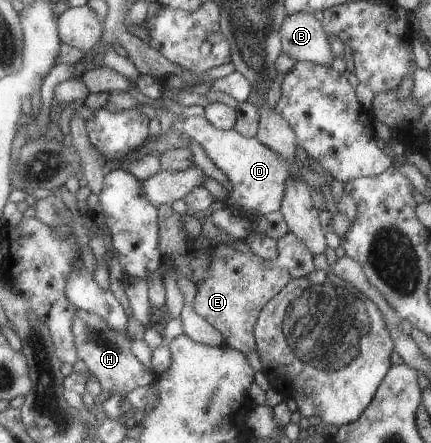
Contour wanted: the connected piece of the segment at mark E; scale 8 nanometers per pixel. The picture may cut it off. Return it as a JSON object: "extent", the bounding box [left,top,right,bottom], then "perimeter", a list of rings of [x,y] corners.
{"extent":[191,231,313,356],"perimeter":[[[286,231],[276,239],[276,249],[277,257],[273,261],[263,261],[253,253],[244,254],[237,250],[232,251],[226,259],[216,257],[212,262],[210,275],[202,283],[195,285],[196,293],[191,305],[193,312],[221,333],[225,345],[245,356],[255,346],[252,332],[263,305],[287,281],[305,276],[313,270],[313,254],[291,231]]]}

